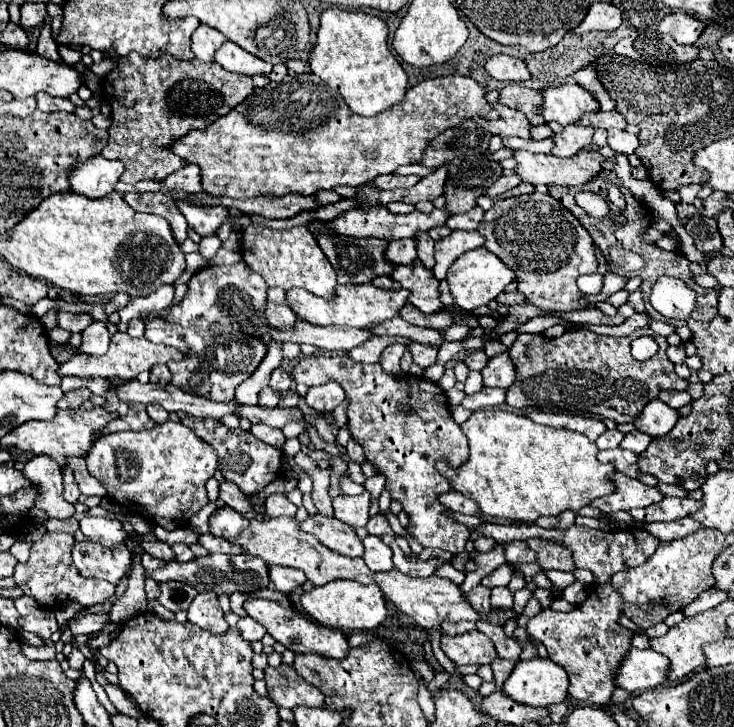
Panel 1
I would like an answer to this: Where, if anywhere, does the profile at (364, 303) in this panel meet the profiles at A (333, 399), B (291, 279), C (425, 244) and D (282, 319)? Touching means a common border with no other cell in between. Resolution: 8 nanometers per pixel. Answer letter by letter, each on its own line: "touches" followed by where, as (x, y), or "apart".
A: apart
B: touches (315, 294)
C: apart
D: touches (293, 311)

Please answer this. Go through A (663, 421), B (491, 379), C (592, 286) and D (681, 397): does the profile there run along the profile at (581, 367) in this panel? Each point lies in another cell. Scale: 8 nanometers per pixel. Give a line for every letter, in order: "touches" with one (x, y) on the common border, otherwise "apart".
A: touches (643, 408)
B: touches (515, 368)
C: apart
D: touches (671, 389)

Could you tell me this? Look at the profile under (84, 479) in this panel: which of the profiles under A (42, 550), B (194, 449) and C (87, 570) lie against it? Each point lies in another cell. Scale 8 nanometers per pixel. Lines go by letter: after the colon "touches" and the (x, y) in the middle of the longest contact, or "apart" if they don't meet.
A: apart
B: touches (95, 477)
C: apart

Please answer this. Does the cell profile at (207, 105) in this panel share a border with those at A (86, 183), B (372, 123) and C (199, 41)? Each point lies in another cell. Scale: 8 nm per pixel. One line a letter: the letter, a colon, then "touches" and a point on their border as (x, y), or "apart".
A: touches (119, 160)
B: touches (192, 130)
C: touches (203, 61)

